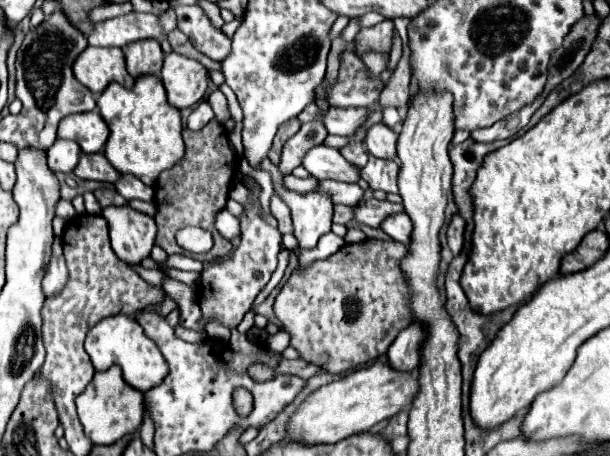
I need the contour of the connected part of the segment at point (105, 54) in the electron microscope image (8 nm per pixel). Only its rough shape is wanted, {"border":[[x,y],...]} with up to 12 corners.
{"border":[[88,46],[74,62],[74,76],[94,94],[110,82],[126,88],[120,48]]}

